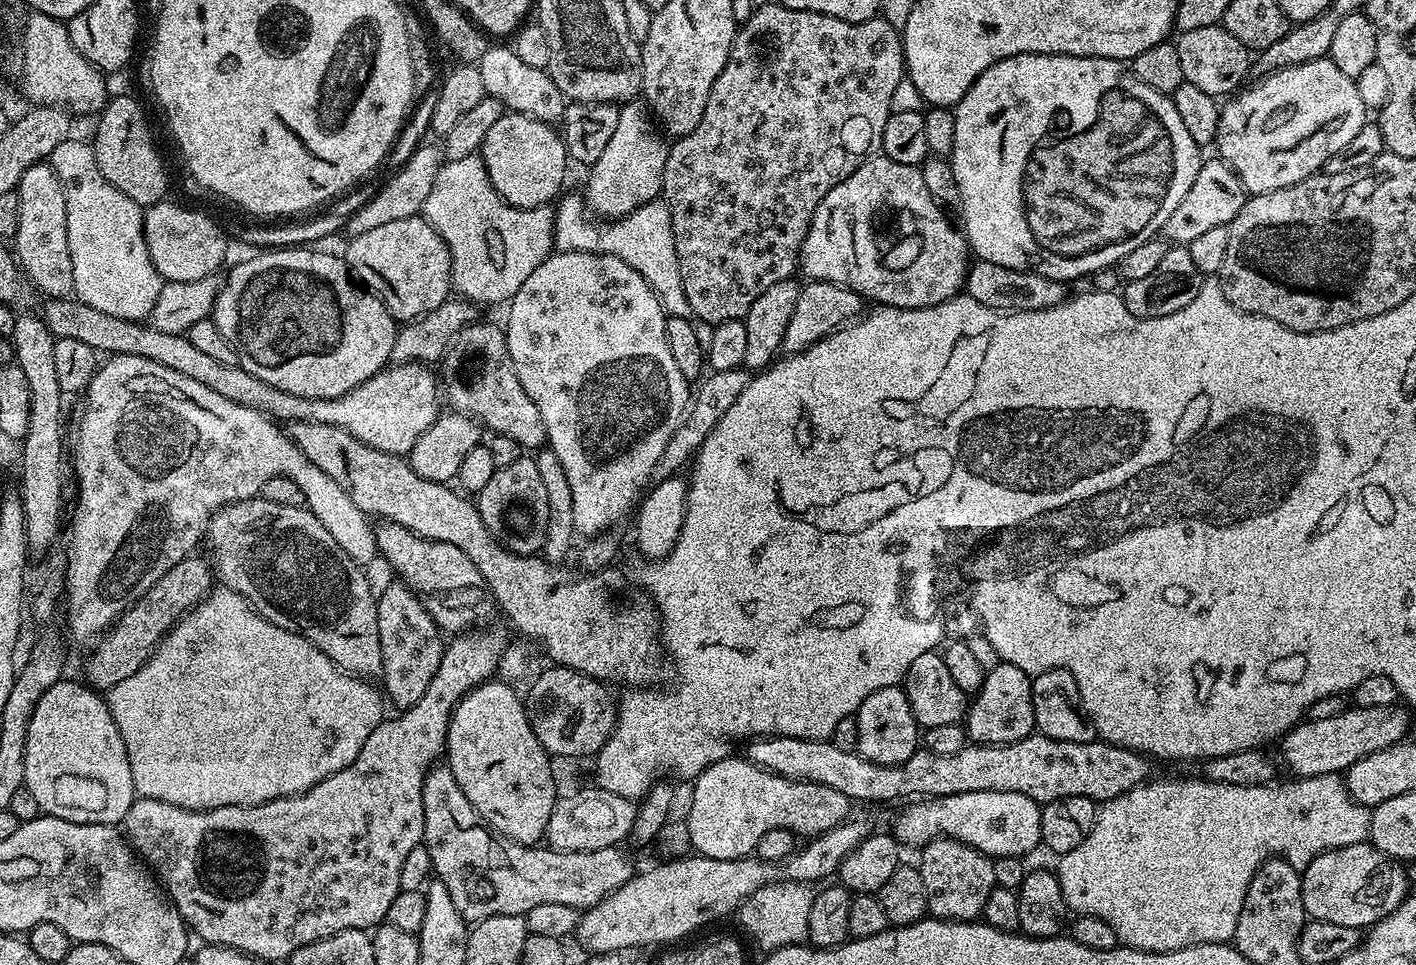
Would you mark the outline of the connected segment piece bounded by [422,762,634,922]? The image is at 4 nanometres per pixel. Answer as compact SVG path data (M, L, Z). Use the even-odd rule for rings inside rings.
M437 762L429 768L422 786L422 810L424 811L424 839L422 843L430 850L432 871L443 880L458 914L465 922L494 918L502 914L527 917L534 906L545 902L562 902L562 906L574 906L581 910L592 908L618 890L634 874L623 847L603 848L593 852L560 852L557 848L519 844L489 828L483 818L470 806L470 798L462 794L462 786L454 778L447 763Z

